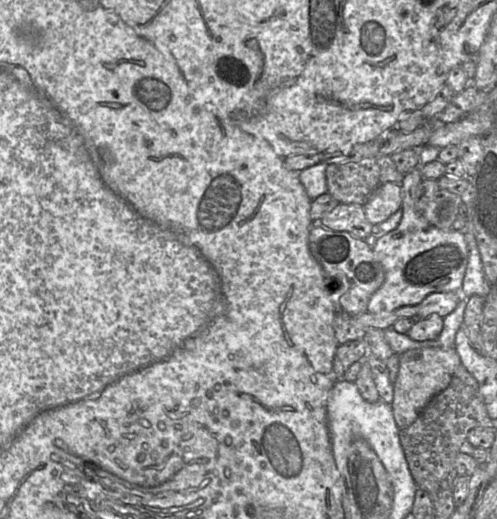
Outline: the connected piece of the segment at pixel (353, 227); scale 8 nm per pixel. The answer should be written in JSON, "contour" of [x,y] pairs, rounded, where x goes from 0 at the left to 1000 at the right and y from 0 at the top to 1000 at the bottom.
{"contour":[[[684,391],[652,412],[640,432],[662,443],[700,447],[724,462],[746,464],[761,455],[753,434],[738,424],[728,393]]]}

